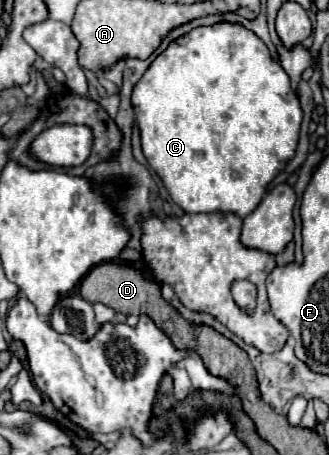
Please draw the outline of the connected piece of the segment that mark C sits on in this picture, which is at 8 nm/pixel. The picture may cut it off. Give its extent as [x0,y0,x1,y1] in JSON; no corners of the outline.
[133,21,303,217]

